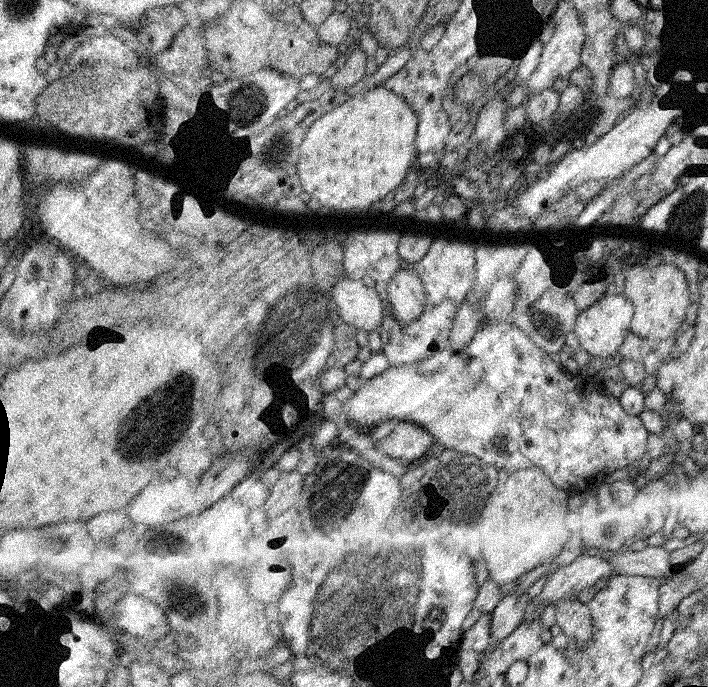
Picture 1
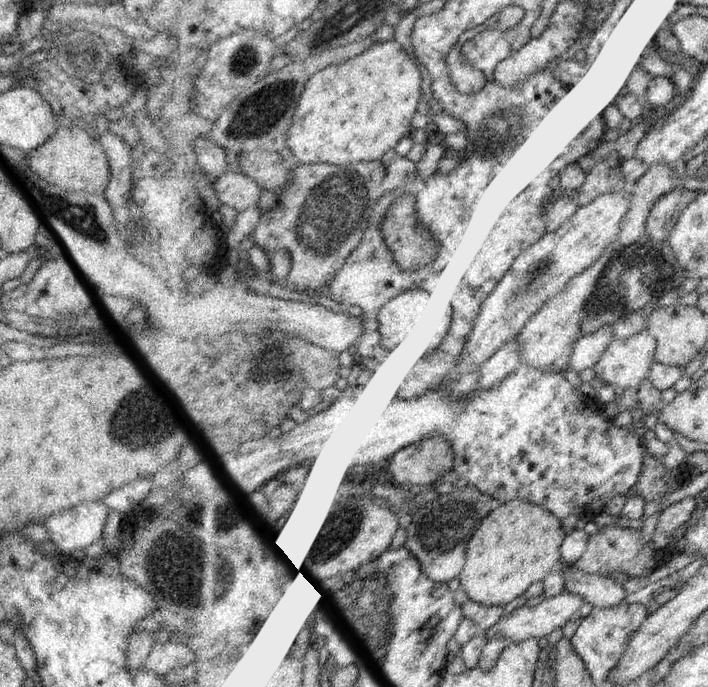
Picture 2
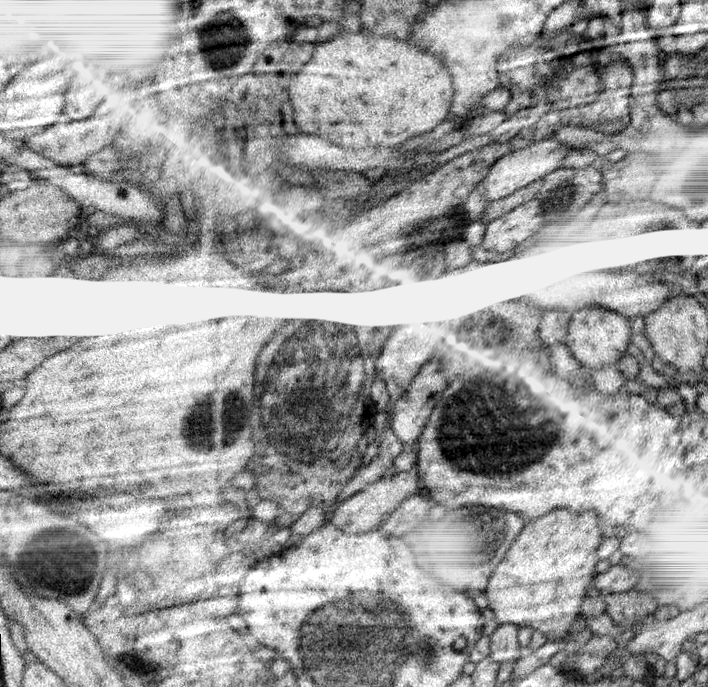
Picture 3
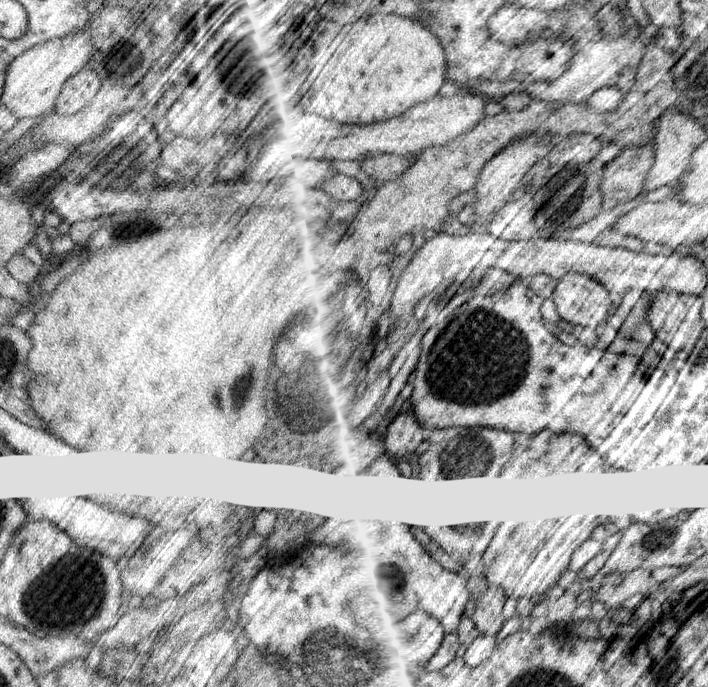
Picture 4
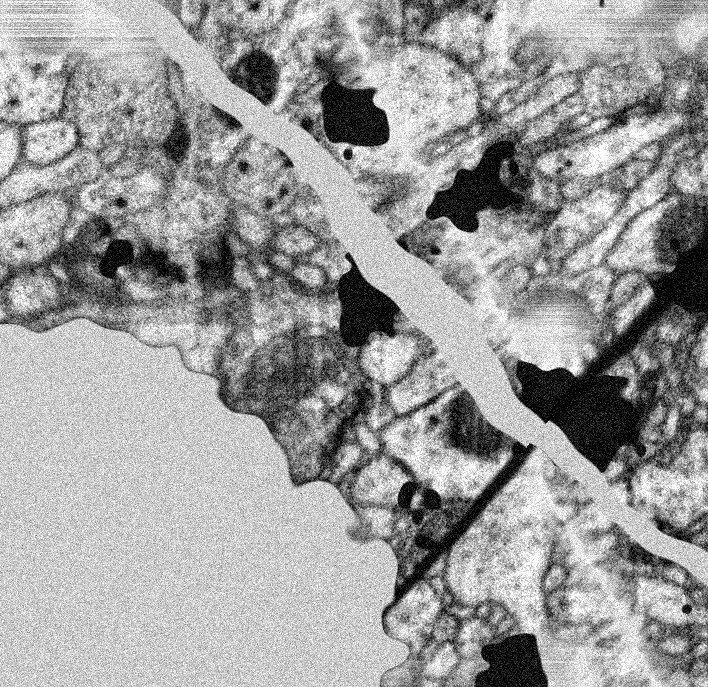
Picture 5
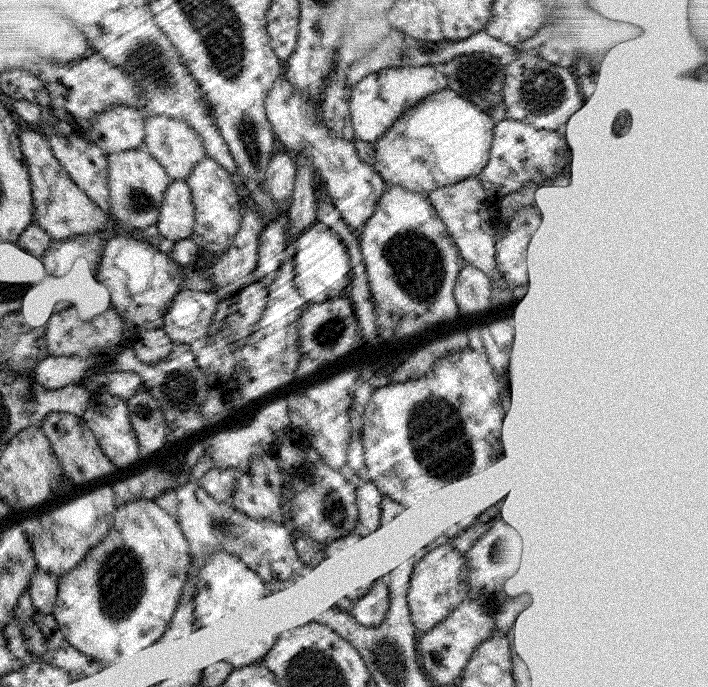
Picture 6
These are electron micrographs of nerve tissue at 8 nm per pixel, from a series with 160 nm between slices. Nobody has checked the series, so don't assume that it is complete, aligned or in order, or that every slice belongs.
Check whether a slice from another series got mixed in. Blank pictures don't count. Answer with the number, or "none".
6

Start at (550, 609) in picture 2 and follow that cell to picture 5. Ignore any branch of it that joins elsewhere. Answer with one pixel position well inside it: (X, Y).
(578, 605)

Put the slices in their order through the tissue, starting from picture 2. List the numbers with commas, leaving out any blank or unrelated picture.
2, 1, 5, 3, 4

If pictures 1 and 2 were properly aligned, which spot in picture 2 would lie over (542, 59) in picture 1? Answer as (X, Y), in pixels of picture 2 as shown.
(551, 36)

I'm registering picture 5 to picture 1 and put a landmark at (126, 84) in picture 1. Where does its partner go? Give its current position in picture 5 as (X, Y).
(139, 85)

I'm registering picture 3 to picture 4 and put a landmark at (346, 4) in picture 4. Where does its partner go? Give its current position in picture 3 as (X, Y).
(350, 21)

